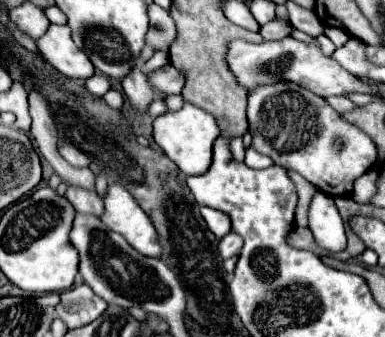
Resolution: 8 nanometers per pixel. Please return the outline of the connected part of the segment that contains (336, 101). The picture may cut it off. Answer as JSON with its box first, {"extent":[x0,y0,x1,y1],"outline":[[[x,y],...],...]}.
{"extent":[328,95,358,113],"outline":[[[346,95],[330,97],[330,99],[328,99],[328,103],[330,103],[330,105],[334,105],[334,107],[336,107],[338,111],[342,111],[342,113],[344,113],[344,111],[352,111],[352,109],[356,109],[356,107],[358,107],[358,105],[356,105],[356,103],[352,103]]]}

